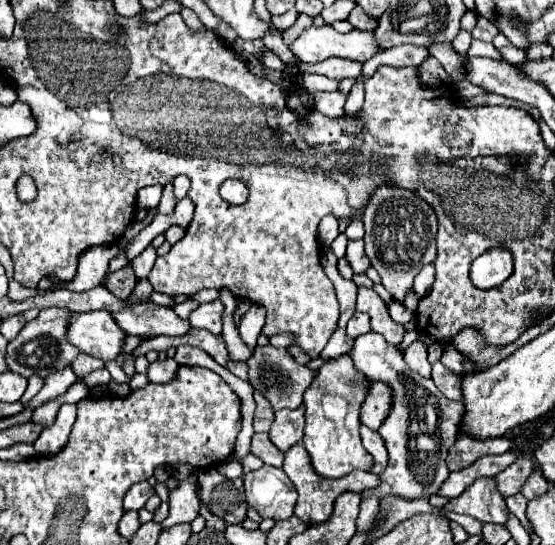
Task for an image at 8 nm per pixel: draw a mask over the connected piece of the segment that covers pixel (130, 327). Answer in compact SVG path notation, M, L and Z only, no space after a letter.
M156 303L134 305L132 309L122 309L112 313L116 323L128 335L158 337L158 335L186 335L190 331L190 321L182 319L170 307L160 307Z

